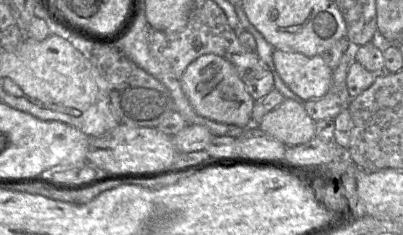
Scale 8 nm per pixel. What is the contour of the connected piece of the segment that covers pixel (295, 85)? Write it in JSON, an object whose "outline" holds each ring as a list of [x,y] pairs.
{"outline":[[[274,49],[273,60],[284,83],[304,101],[319,99],[327,94],[333,70],[322,55],[308,57],[298,52]]]}

